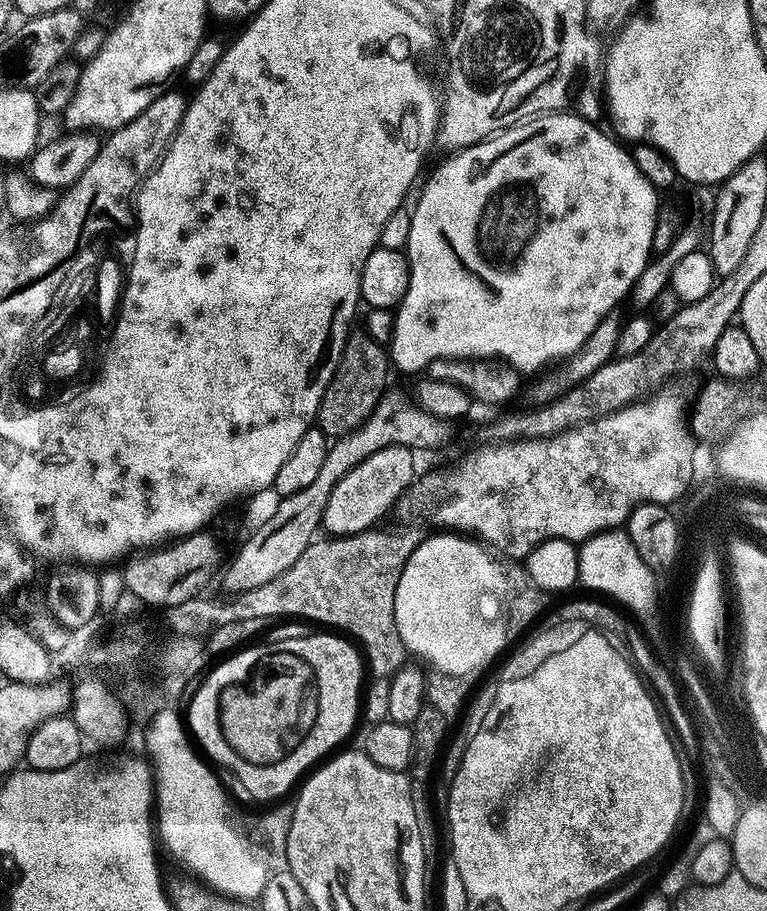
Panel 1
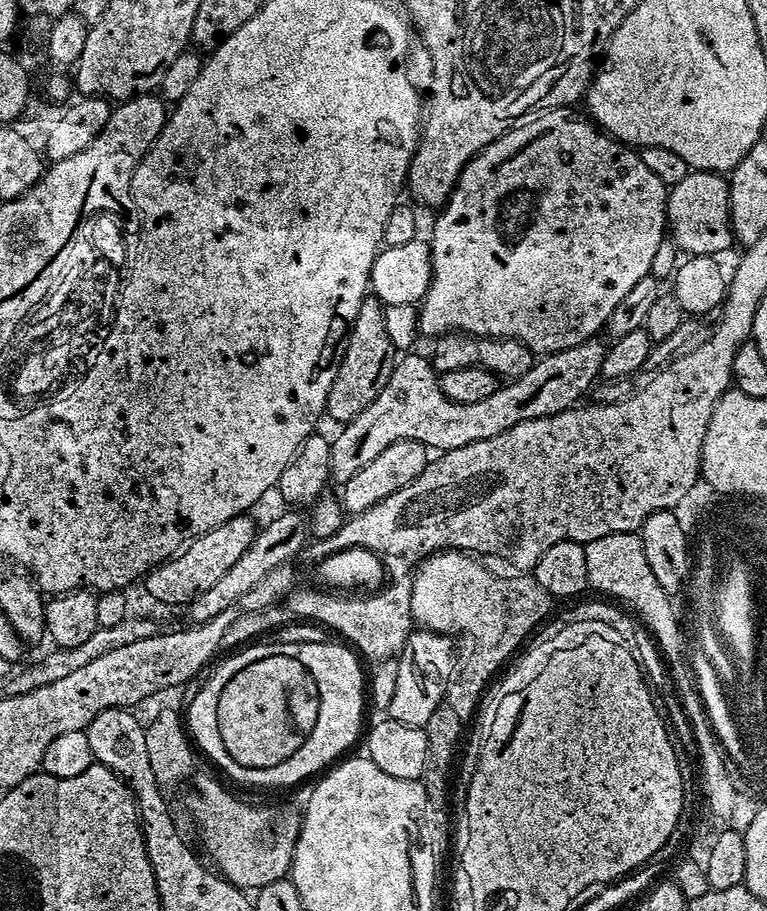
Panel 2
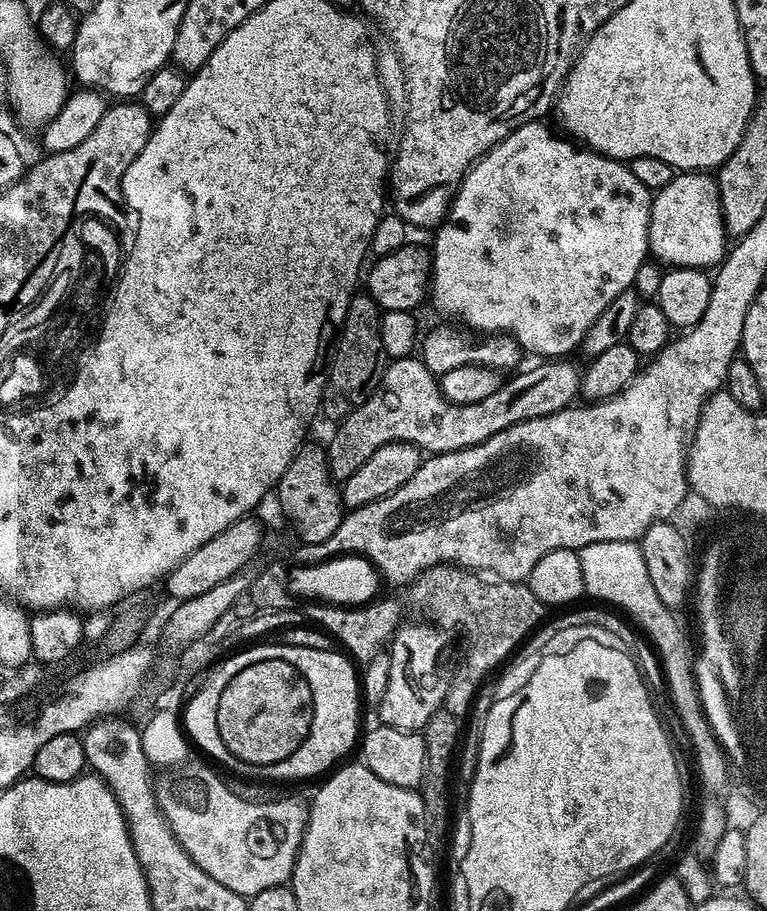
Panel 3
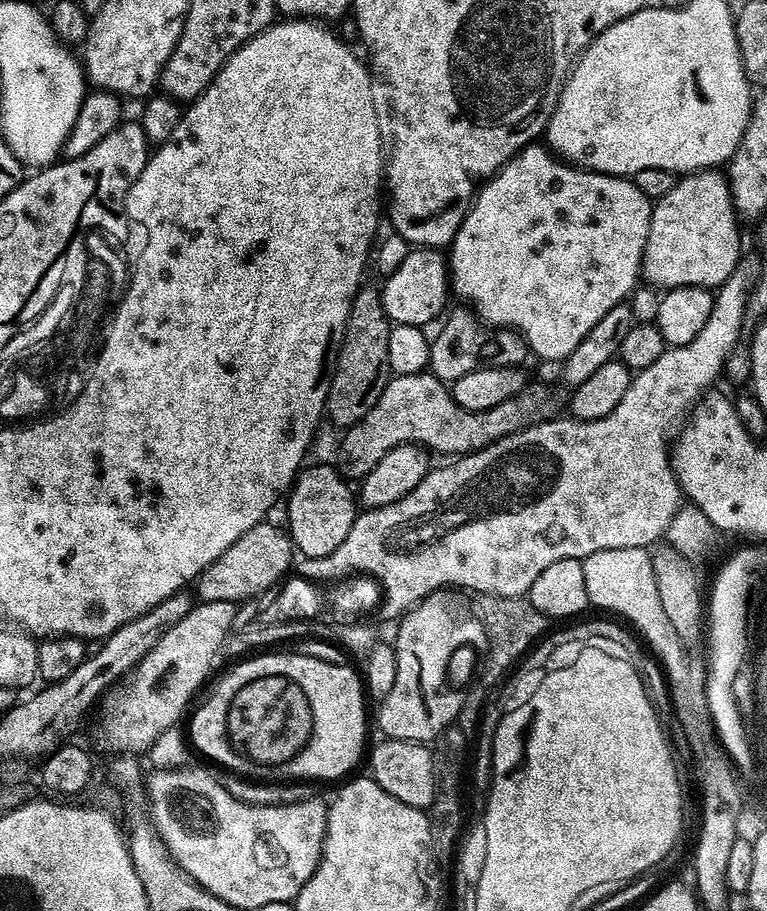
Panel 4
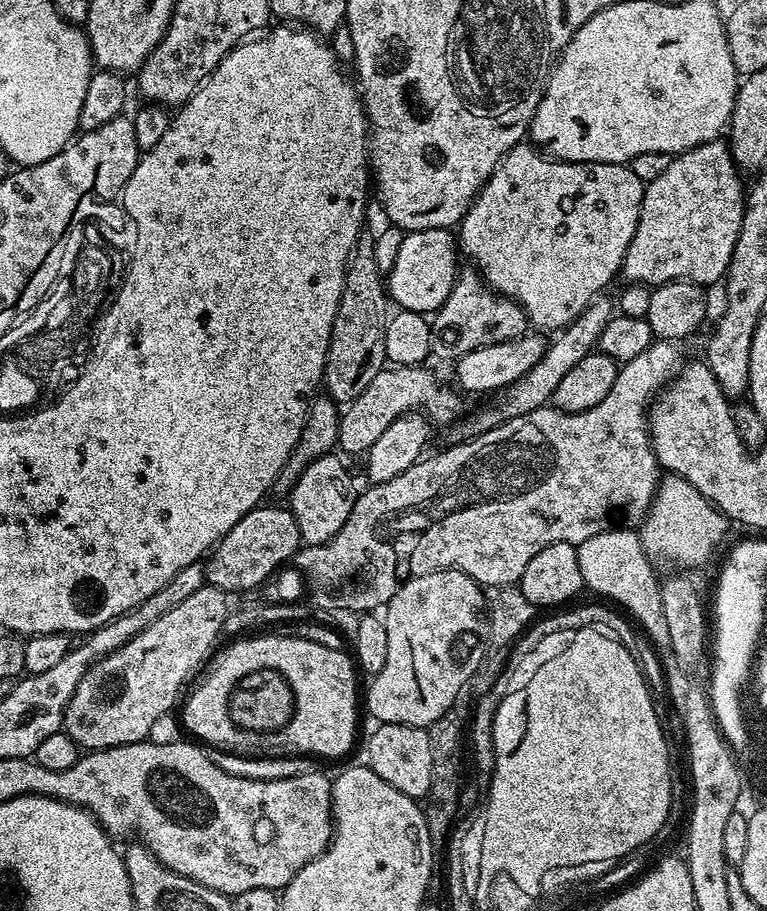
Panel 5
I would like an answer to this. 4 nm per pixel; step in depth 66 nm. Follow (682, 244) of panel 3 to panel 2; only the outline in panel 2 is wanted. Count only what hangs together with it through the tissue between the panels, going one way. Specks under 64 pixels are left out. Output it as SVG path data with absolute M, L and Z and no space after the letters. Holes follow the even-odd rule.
M703 170L689 171L682 182L671 185L666 192L666 228L672 231L672 240L688 256L715 257L734 237L728 218L728 182L721 173Z

